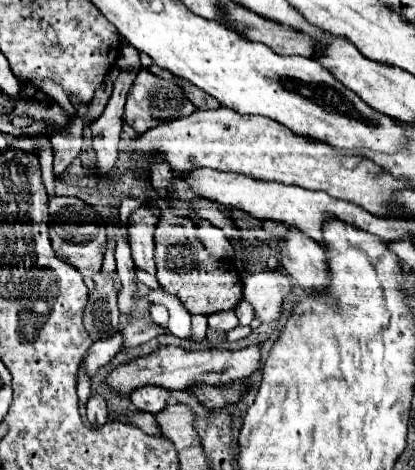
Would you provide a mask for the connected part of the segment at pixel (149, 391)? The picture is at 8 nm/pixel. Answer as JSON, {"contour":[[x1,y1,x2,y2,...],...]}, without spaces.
{"contour":[[147,384,147,386,141,386,141,388,133,390,129,396,131,396,131,402,133,402,139,410,157,414,157,412,161,412,161,410,167,406,169,394,171,394,171,392,169,392,167,388]]}

